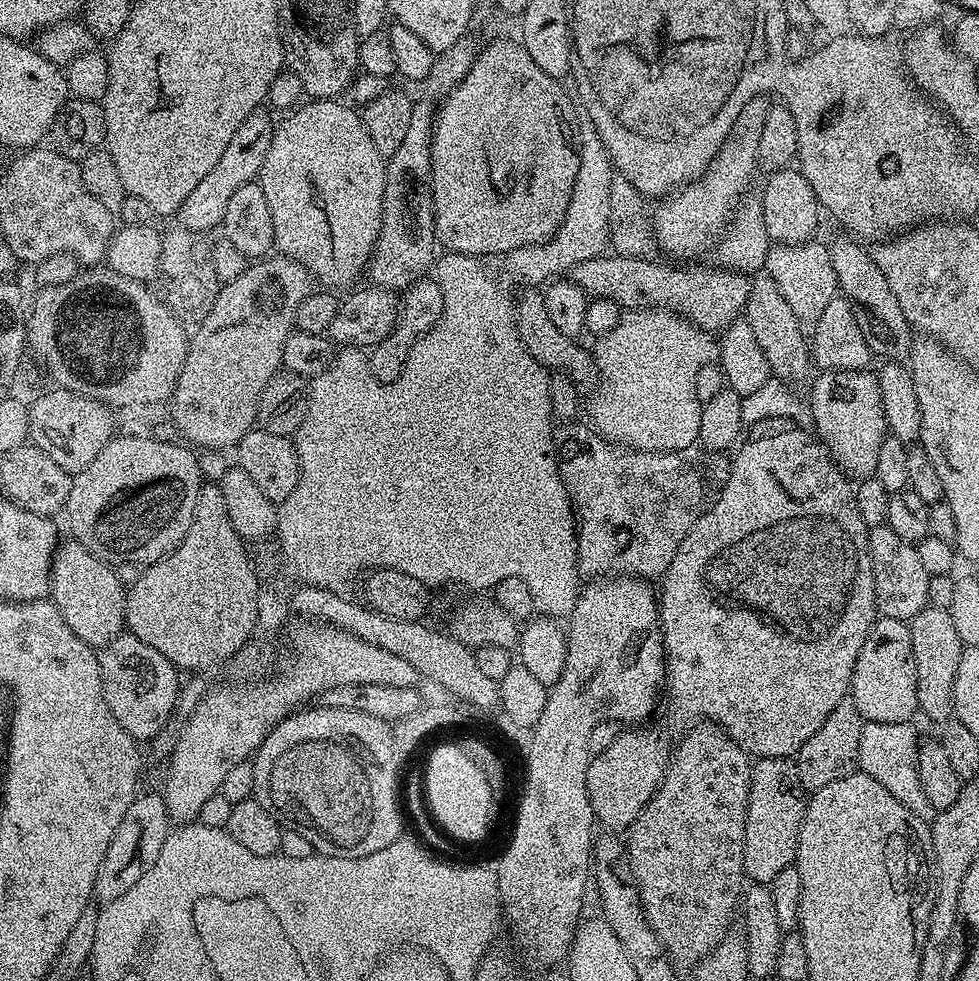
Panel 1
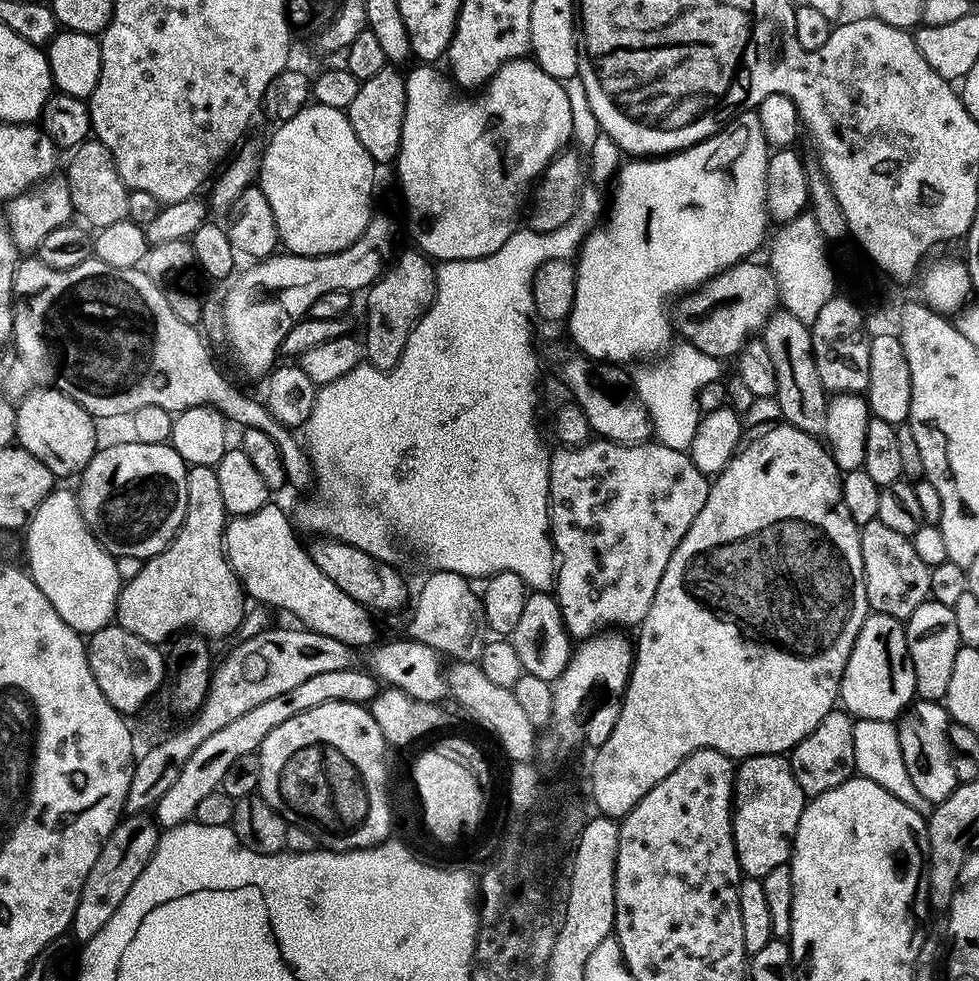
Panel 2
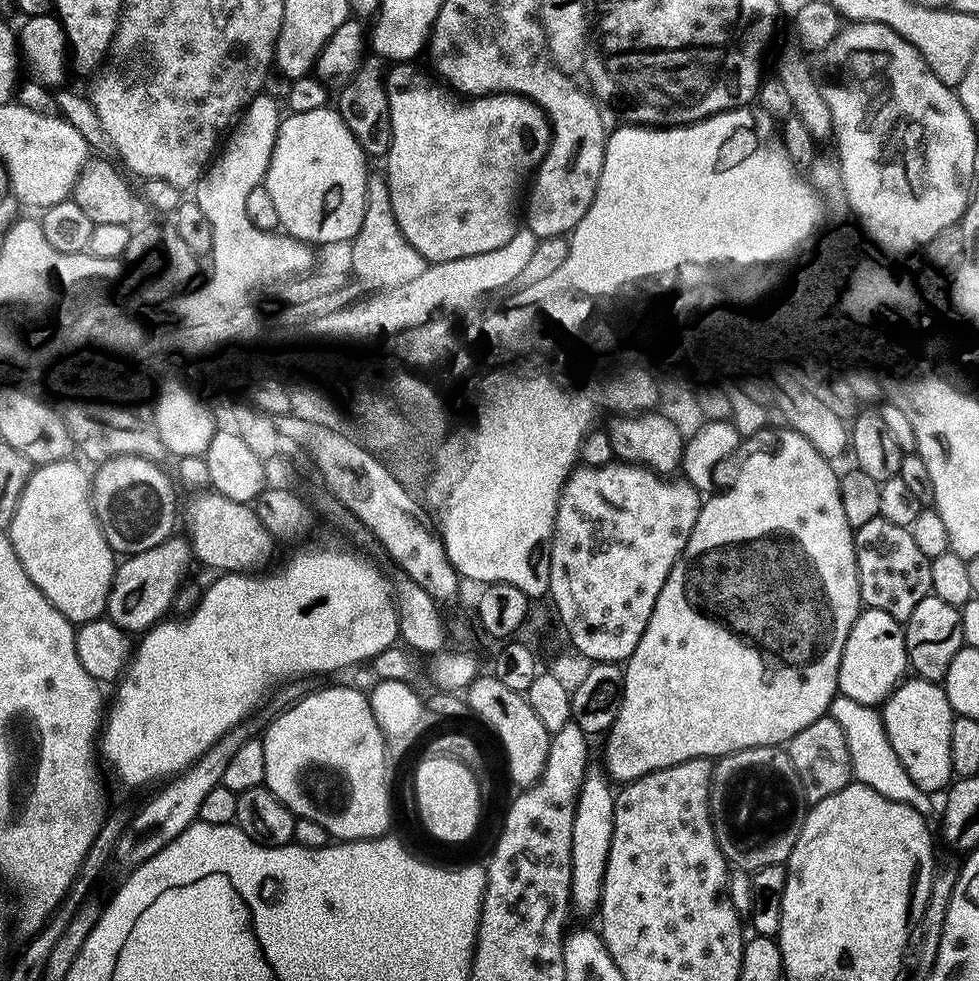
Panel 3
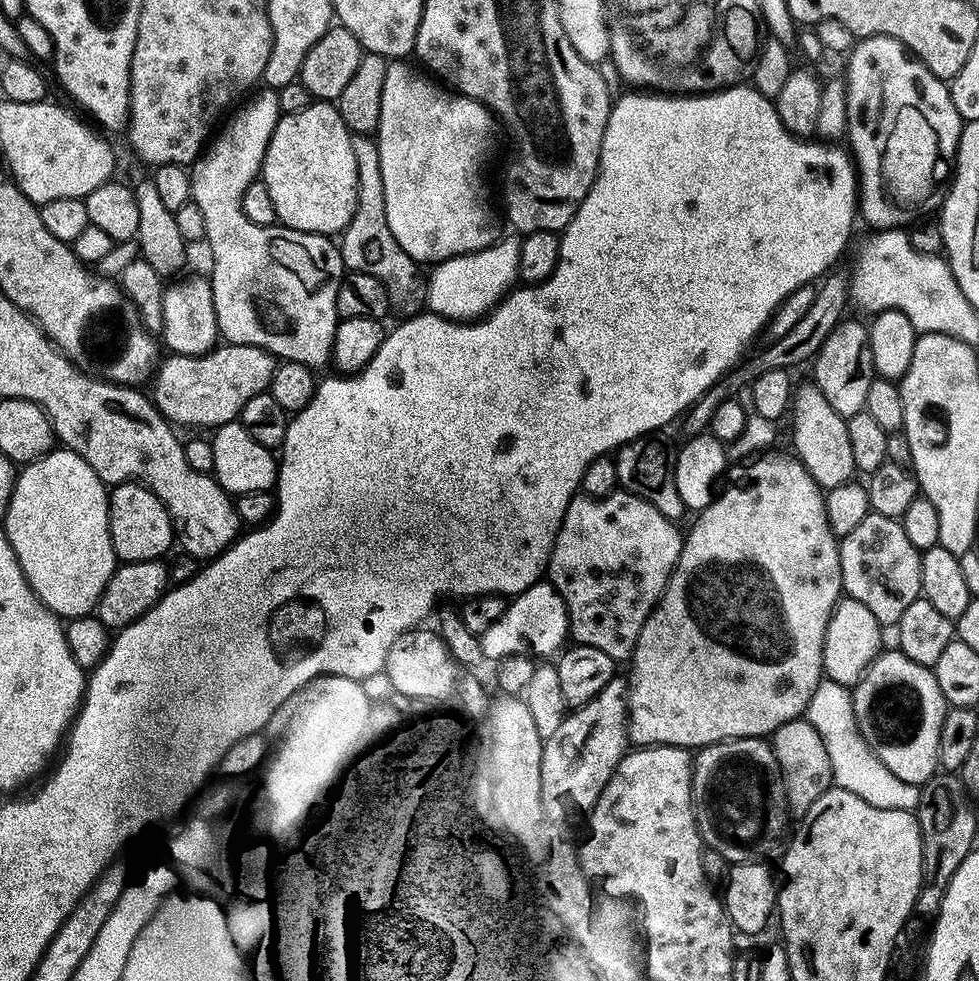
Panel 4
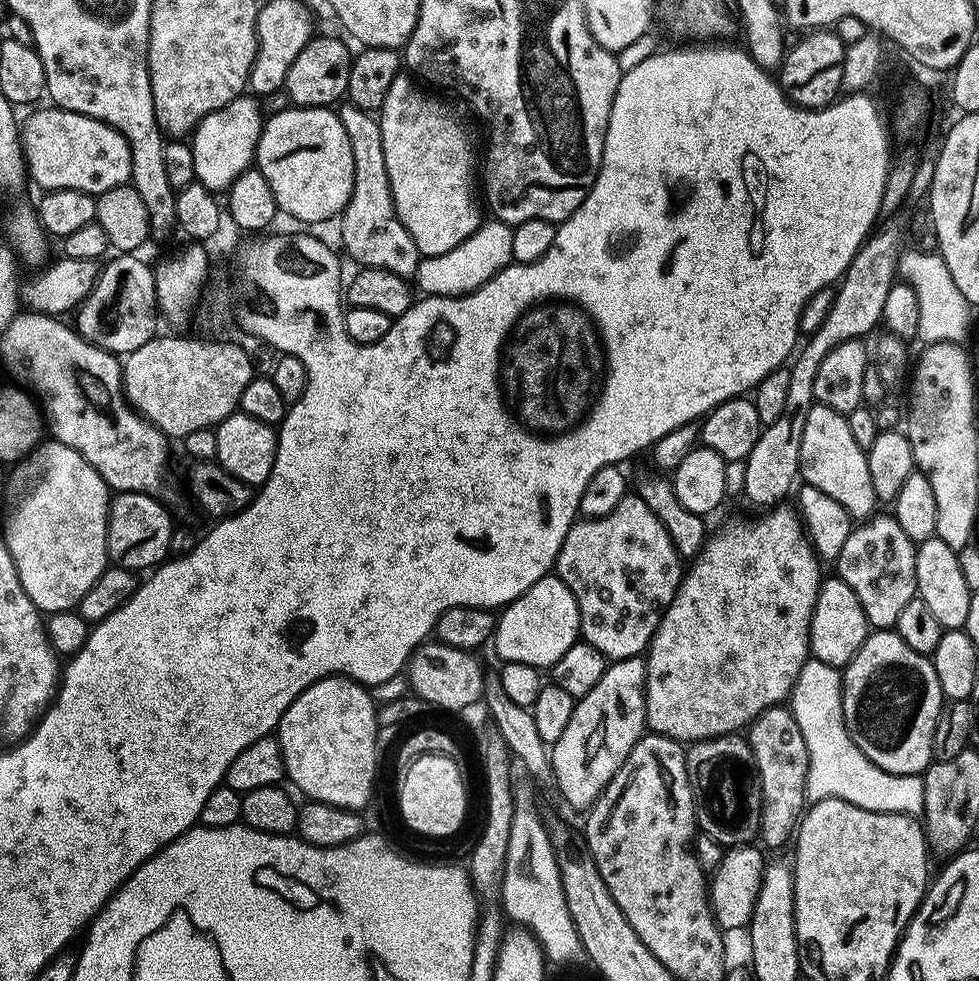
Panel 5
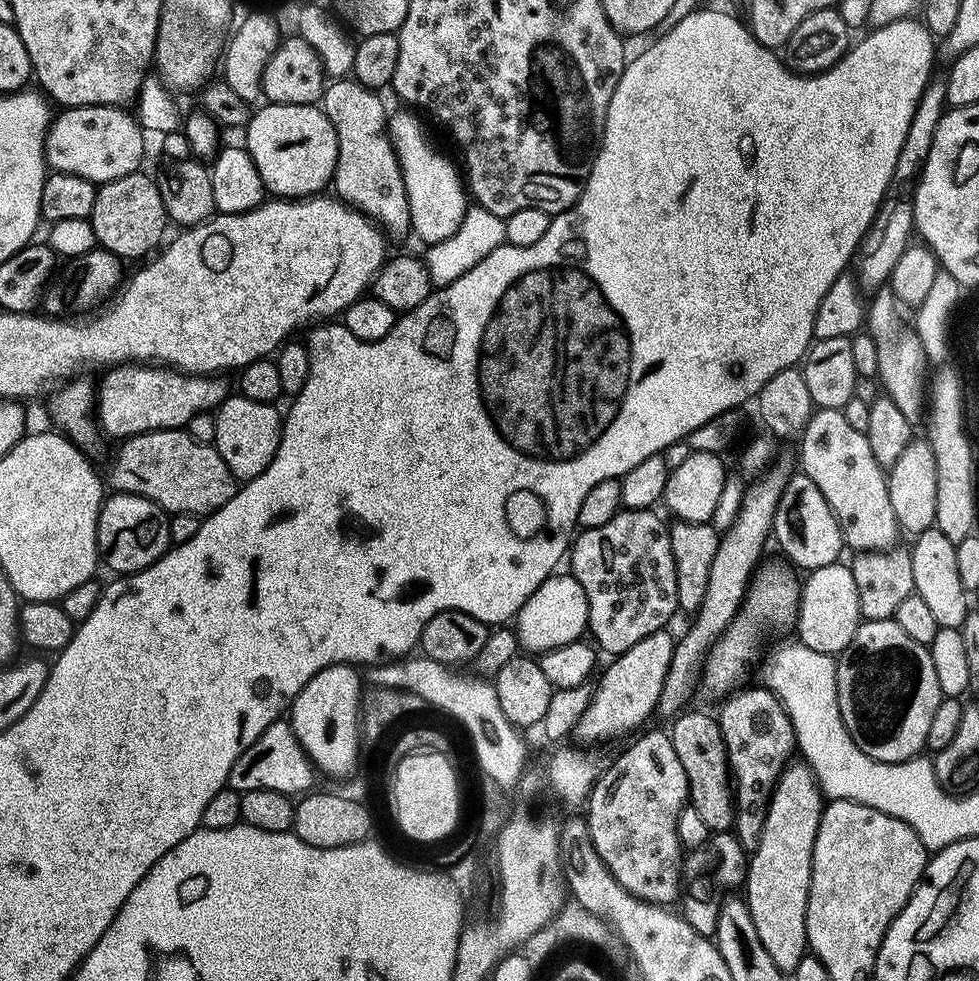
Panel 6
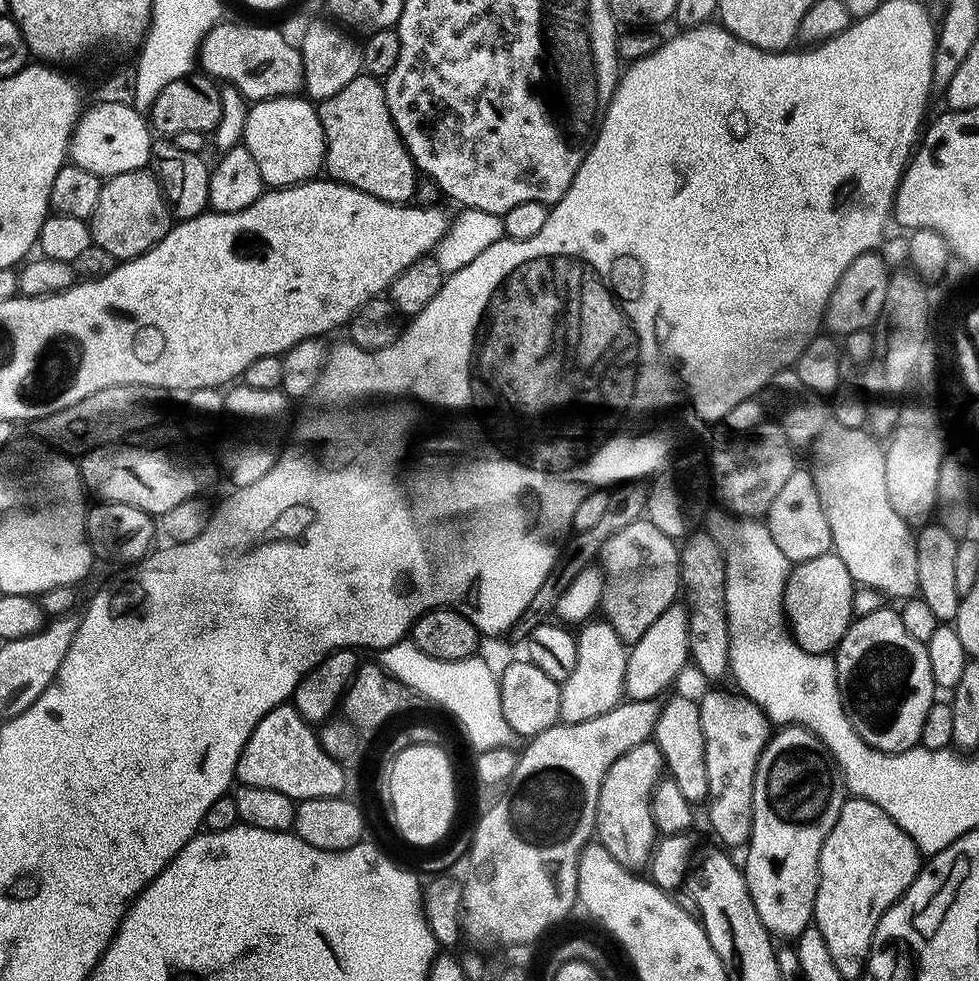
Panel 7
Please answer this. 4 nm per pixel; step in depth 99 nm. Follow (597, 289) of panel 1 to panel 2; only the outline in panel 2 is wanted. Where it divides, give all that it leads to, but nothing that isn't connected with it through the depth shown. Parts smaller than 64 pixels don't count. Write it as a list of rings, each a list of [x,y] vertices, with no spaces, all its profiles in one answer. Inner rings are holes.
[[[754,261],[732,265],[677,301],[676,330],[687,343],[704,354],[726,360],[735,357],[748,339],[763,331],[765,322],[779,307],[780,290],[769,265]]]

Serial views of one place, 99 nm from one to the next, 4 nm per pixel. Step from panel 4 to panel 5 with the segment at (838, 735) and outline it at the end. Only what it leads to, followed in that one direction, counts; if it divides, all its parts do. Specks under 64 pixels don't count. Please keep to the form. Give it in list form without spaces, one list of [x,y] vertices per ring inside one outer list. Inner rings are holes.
[[[815,658],[808,659],[798,674],[796,684],[792,687],[790,707],[792,716],[802,730],[802,738],[806,738],[808,751],[808,787],[806,796],[809,801],[845,800],[859,808],[875,812],[897,812],[903,816],[919,817],[924,811],[924,782],[920,776],[899,776],[882,770],[850,738],[847,726],[840,710],[840,693],[842,691],[841,669],[831,668],[826,662]]]

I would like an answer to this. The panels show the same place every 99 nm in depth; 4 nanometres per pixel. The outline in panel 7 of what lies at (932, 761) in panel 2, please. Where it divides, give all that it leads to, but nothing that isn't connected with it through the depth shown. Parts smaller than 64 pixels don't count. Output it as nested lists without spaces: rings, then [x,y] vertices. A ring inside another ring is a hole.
[[[885,606],[865,616],[857,616],[849,624],[846,634],[834,649],[836,681],[840,701],[850,718],[850,726],[858,730],[861,738],[879,752],[905,752],[917,747],[922,734],[926,714],[930,714],[938,700],[938,689],[934,674],[930,674],[930,658],[925,644],[918,642],[902,626],[902,618],[895,607]]]

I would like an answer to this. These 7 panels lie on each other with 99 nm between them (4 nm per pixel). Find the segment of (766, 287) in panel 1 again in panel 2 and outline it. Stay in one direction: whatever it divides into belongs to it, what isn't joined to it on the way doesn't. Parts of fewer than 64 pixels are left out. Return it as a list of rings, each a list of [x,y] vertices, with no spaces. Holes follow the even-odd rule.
[[[777,310],[765,322],[762,339],[766,350],[770,350],[770,359],[774,361],[774,374],[778,374],[775,398],[781,407],[781,417],[798,430],[819,437],[826,426],[830,396],[818,378],[818,366],[814,366],[811,327],[790,312]]]

